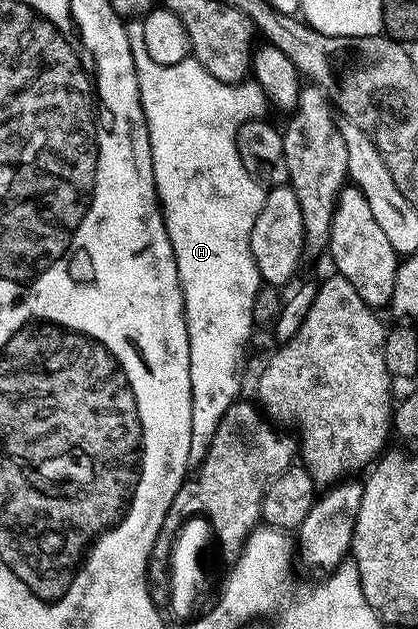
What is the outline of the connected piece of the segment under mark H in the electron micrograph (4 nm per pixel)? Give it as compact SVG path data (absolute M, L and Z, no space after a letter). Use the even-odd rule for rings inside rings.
M132 19L127 22L126 28L136 64L142 111L146 115L150 135L156 195L160 199L166 231L174 247L178 279L184 292L192 396L193 453L188 457L188 464L195 467L202 463L214 439L214 431L218 431L218 423L222 423L222 415L226 415L226 411L241 396L240 364L244 361L244 348L254 332L254 295L258 295L262 284L250 251L250 231L254 231L254 219L258 219L258 211L262 211L266 189L248 174L246 167L242 167L236 136L242 123L261 120L270 106L268 96L254 79L233 83L214 79L199 67L192 67L188 73L187 64L155 65L150 55L146 55L143 26L143 20Z

